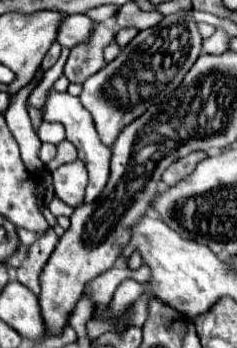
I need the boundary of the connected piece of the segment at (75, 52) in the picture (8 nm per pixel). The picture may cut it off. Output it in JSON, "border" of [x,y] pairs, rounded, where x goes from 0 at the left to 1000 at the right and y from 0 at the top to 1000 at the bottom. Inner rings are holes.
{"border":[[[430,63],[397,69],[397,92],[380,98],[380,115],[363,115],[363,126],[329,126],[295,138],[295,161],[270,190],[270,218],[295,236],[346,241],[363,224],[414,207],[439,190],[439,138],[464,121],[481,121],[481,109],[489,92],[473,80],[456,80]]]}

